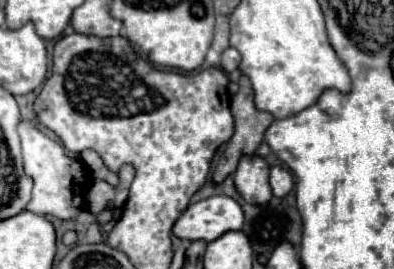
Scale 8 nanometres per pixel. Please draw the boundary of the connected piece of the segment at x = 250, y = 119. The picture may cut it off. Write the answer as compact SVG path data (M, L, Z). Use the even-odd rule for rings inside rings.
M241 76L239 92L231 98L231 114L235 118L235 134L227 142L227 150L213 172L213 184L221 184L229 174L233 174L241 156L257 150L257 146L263 142L265 130L273 122L269 112L253 108L253 90L247 76Z

